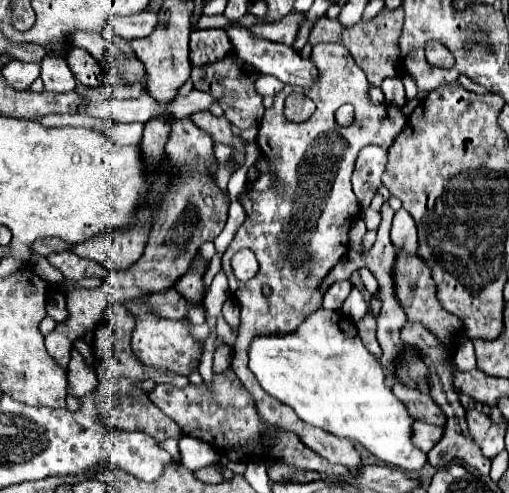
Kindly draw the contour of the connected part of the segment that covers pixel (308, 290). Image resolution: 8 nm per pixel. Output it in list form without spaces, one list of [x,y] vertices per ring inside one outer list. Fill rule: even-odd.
[[[319,43],[311,51],[311,61],[319,69],[319,81],[311,89],[295,89],[293,85],[285,85],[285,89],[275,95],[273,109],[265,111],[259,125],[257,145],[261,147],[261,153],[269,157],[279,187],[267,191],[245,187],[245,191],[239,195],[239,201],[245,209],[245,221],[237,229],[235,239],[223,255],[223,269],[229,277],[229,293],[241,309],[239,337],[233,345],[235,357],[231,367],[239,375],[241,383],[253,393],[257,409],[267,425],[297,433],[299,439],[317,455],[331,463],[343,463],[355,471],[361,461],[351,441],[339,439],[333,433],[299,421],[291,407],[275,401],[275,397],[259,389],[255,375],[247,367],[247,347],[255,335],[289,333],[305,319],[307,313],[321,307],[323,297],[317,293],[317,287],[335,267],[335,263],[347,253],[347,233],[353,219],[359,215],[359,203],[351,189],[355,157],[367,145],[379,145],[387,151],[407,123],[407,117],[399,107],[395,107],[395,111],[389,115],[387,107],[373,105],[369,101],[367,77],[363,77],[363,69],[355,65],[355,59],[347,53],[347,49],[343,49],[343,45]],[[293,91],[311,97],[317,105],[315,113],[305,123],[291,123],[283,115],[283,101]],[[345,103],[355,107],[355,119],[349,127],[341,127],[335,121],[335,111]],[[243,247],[249,247],[259,261],[257,275],[247,283],[239,281],[231,269],[231,257]],[[265,285],[273,289],[271,297],[263,297]]]

